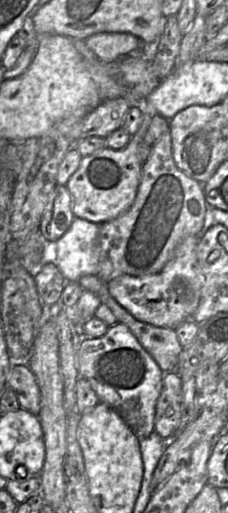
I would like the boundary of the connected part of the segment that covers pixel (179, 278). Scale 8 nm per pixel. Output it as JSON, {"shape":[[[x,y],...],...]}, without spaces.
{"shape":[[[200,236],[185,238],[176,248],[173,258],[156,274],[146,276],[121,275],[107,283],[111,296],[136,319],[158,327],[176,329],[196,311],[202,287],[202,275],[197,261]]]}

